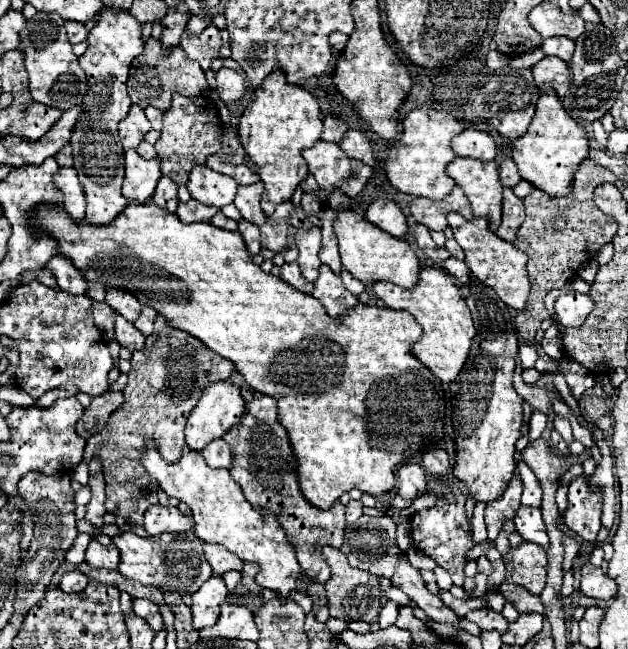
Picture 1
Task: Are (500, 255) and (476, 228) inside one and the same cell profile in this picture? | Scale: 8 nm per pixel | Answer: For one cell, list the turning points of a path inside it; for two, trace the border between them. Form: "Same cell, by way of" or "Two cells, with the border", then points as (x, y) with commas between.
Same cell, by way of (500, 253)

